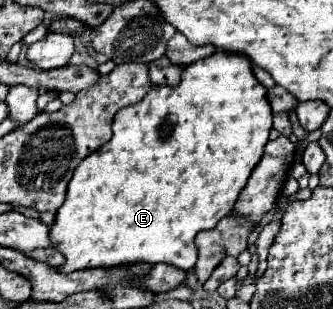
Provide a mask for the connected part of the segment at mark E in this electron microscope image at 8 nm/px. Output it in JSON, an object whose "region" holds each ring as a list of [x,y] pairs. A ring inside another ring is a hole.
{"region":[[[216,51],[214,55],[188,65],[182,73],[178,87],[152,87],[140,103],[124,107],[124,109],[120,109],[120,113],[116,113],[114,123],[112,123],[112,131],[114,131],[112,139],[108,143],[104,143],[96,153],[88,155],[76,167],[76,173],[68,183],[66,201],[56,211],[56,219],[50,225],[50,241],[64,255],[64,263],[60,267],[56,267],[56,271],[70,273],[70,271],[88,269],[88,267],[116,267],[116,265],[126,265],[126,263],[130,263],[130,265],[132,263],[168,263],[178,269],[184,269],[184,271],[192,269],[196,265],[196,257],[198,257],[198,251],[194,247],[196,233],[202,229],[214,229],[222,217],[232,213],[242,187],[246,185],[256,163],[262,159],[262,153],[264,153],[262,149],[268,141],[270,129],[272,129],[272,109],[266,99],[266,87],[262,87],[256,81],[256,77],[250,69],[250,63],[246,61],[246,57],[242,57],[238,53]]]}

